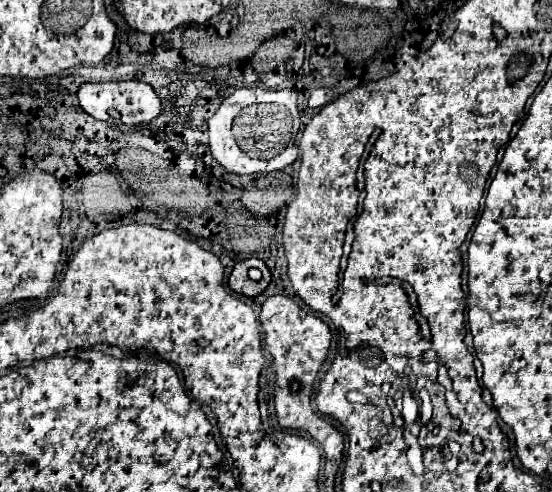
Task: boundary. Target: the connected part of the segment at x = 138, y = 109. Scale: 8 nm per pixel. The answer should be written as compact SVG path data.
M110 81L110 83L84 83L78 89L78 99L82 109L92 115L94 119L116 123L116 125L142 125L150 123L160 115L160 99L148 83L142 81Z

